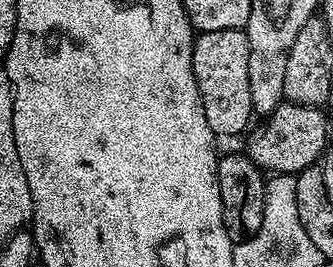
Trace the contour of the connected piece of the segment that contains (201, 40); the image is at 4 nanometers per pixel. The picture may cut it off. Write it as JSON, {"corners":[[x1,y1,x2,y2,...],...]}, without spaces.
{"corners":[[219,29,200,32,193,40,193,72,199,85,199,97,203,101,203,113,214,136,237,135,245,126,250,126,249,119,254,118,254,113,249,80,249,36,244,30]]}

